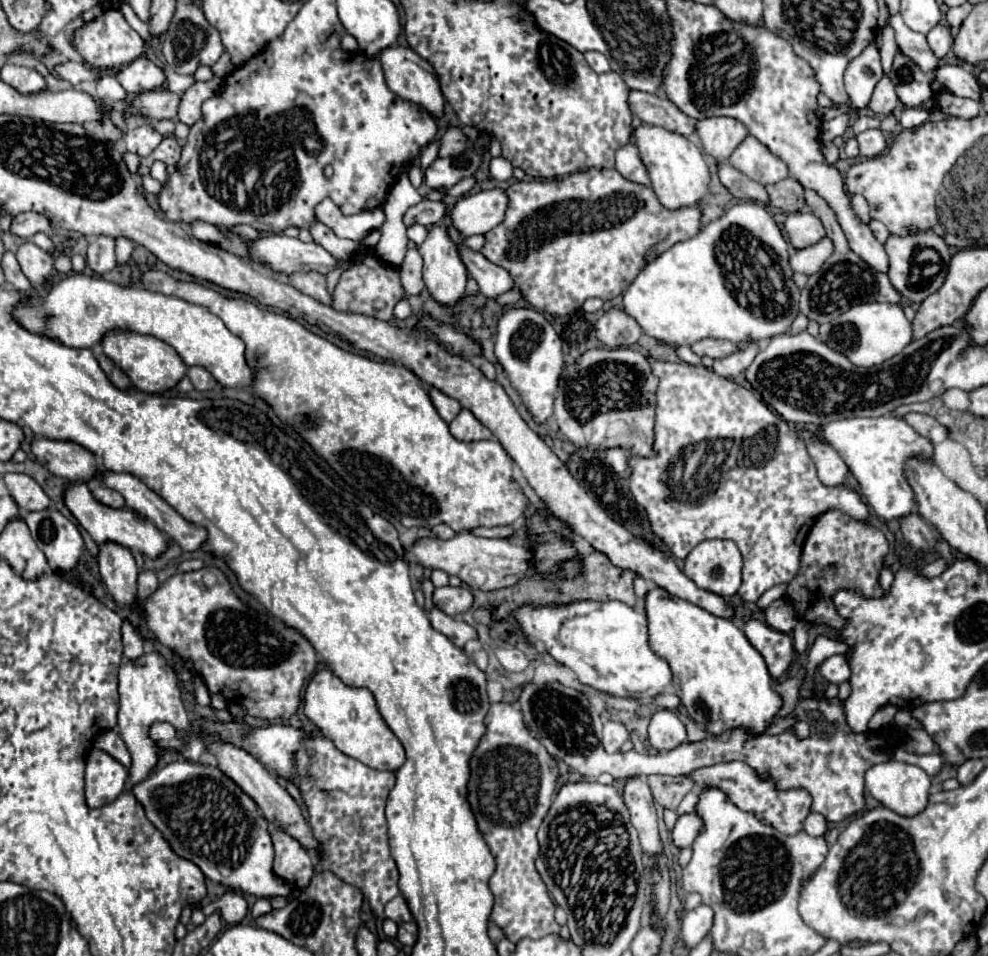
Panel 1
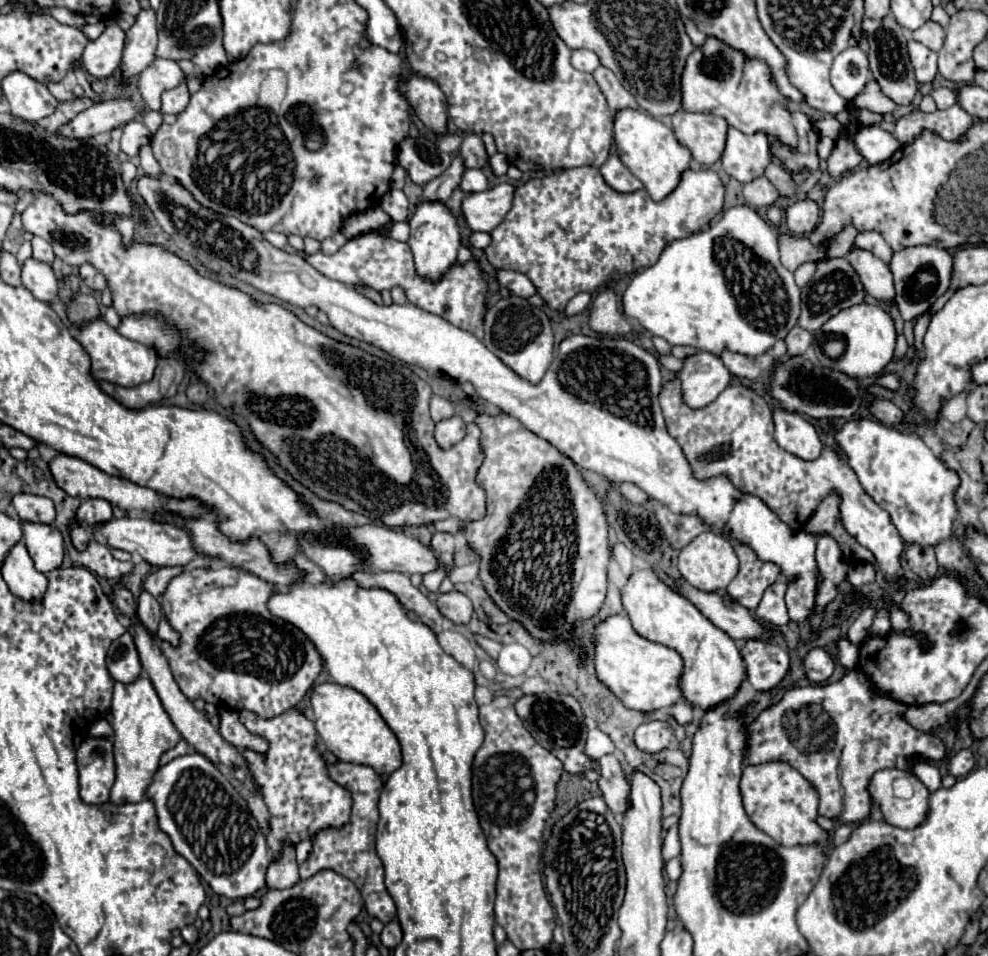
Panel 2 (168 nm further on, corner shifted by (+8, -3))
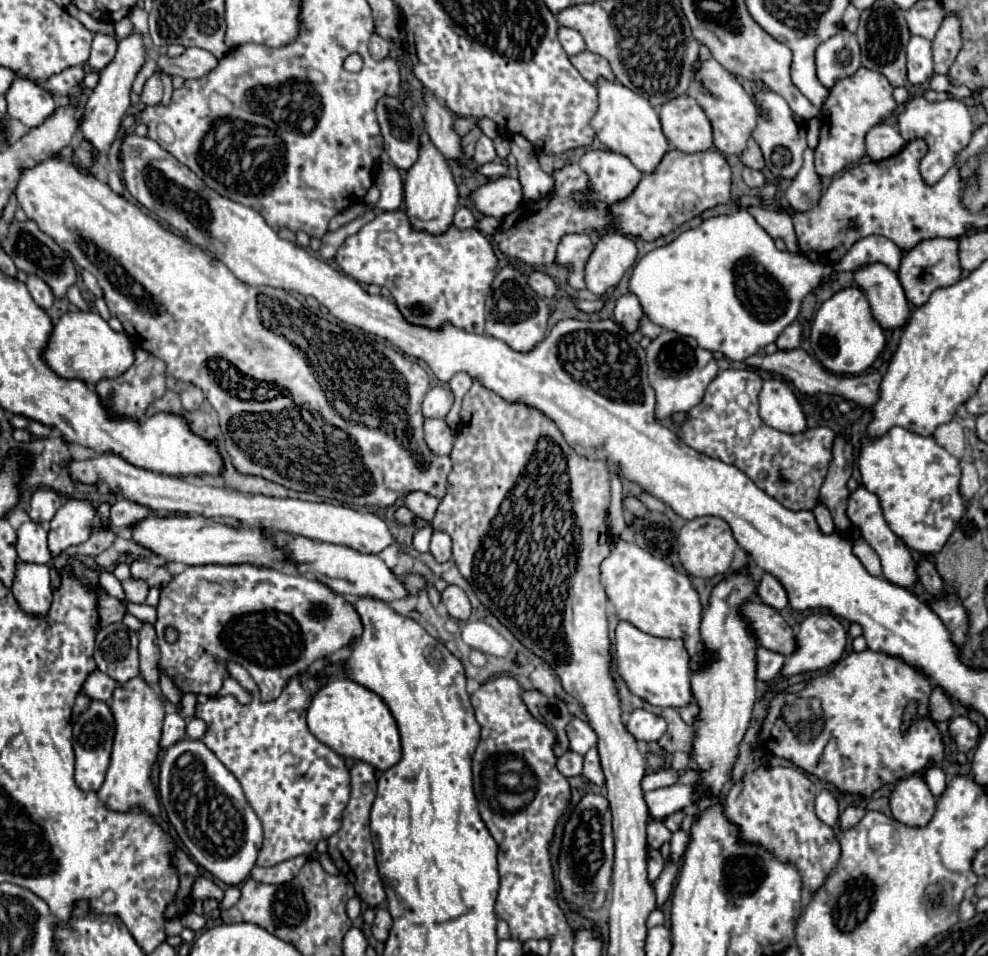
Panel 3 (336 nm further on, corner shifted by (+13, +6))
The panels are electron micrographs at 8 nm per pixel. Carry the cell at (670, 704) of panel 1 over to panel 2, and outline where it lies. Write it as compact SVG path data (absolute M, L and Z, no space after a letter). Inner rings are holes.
M684 700L676 702L676 704L670 708L670 714L672 714L672 716L676 718L676 722L682 724L682 726L686 726L686 724L692 722L692 708L690 708Z

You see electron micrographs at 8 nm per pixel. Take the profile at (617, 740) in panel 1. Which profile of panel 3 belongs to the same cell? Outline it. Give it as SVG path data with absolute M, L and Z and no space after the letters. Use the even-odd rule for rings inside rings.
M573 719L567 727L567 737L571 741L571 751L585 755L591 747L597 745L597 735L585 719Z

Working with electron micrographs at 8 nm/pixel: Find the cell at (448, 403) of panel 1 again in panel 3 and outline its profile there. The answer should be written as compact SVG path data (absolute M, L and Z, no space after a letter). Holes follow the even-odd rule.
M437 385L433 389L429 389L425 401L423 401L423 415L425 417L445 417L449 413L453 405L453 393L443 387Z

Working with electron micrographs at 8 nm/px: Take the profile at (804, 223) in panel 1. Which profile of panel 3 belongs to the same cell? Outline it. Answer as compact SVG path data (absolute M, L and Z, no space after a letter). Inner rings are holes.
M813 149L805 151L805 163L797 177L791 181L791 185L785 191L785 199L789 207L797 213L805 213L813 209L819 203L821 197L821 179L813 169Z

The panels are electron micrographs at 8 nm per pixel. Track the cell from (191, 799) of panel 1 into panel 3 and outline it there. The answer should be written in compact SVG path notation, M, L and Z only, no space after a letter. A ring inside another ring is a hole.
M183 739L167 749L159 767L157 791L169 823L173 825L173 829L177 831L177 837L181 839L187 853L193 857L197 865L201 865L203 869L207 869L211 875L215 875L227 885L239 885L251 875L251 869L257 863L257 855L263 843L261 821L257 819L255 811L247 803L235 775L213 755L213 751L209 751L203 745L203 741Z

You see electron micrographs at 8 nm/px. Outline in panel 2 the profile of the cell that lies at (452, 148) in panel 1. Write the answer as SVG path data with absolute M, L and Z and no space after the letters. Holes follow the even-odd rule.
M466 134L464 144L458 154L464 158L466 168L484 168L488 166L488 160L490 160L484 148L484 142L478 134Z

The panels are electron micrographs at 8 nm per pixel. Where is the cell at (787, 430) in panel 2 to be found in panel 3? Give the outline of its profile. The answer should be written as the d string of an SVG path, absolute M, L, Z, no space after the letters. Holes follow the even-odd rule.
M767 379L759 393L759 417L783 433L803 433L807 429L805 413L793 391L781 379Z

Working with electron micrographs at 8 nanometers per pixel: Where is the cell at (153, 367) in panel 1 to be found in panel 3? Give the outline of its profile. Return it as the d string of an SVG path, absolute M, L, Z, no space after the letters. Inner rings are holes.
M97 311L65 313L53 327L45 349L47 365L65 379L81 379L95 385L101 379L123 375L135 363L135 347L125 333L113 331Z

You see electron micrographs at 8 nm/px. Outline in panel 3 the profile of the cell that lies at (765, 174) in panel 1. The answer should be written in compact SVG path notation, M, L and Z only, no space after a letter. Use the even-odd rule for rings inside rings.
M701 45L699 57L701 57L701 69L697 73L697 79L691 81L689 95L701 103L701 107L705 109L705 113L713 125L715 149L719 153L723 153L725 157L741 157L741 153L747 149L747 141L753 135L753 129L757 125L757 107L753 105L749 95L743 91L743 87L737 83L737 79L711 57L711 51L705 45ZM701 85L705 85L713 95L701 93Z

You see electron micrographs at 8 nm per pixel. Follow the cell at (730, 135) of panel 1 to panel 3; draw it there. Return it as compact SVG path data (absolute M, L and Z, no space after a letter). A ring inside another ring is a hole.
M689 95L661 105L659 111L663 133L671 147L683 153L699 153L713 149L713 131L703 107Z

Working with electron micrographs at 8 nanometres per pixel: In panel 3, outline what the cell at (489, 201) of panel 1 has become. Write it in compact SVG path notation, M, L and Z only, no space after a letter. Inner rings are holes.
M515 175L489 179L487 183L483 183L471 193L471 201L475 203L477 211L495 219L503 219L505 215L515 211L521 199L523 193L521 193L519 179Z

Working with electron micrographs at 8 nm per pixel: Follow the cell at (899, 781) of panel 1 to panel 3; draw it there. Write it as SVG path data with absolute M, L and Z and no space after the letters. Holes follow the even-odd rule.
M919 775L901 779L891 789L889 805L893 819L913 827L921 827L929 823L929 819L935 813L935 797Z

